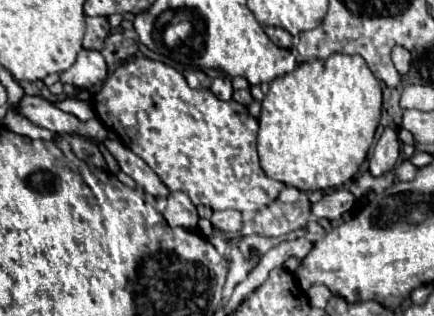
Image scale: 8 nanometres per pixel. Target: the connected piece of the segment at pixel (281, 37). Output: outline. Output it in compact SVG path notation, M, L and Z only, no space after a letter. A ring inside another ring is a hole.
M266 27L264 31L266 31L266 35L270 37L270 41L272 41L274 45L278 45L278 47L282 47L282 49L294 49L294 45L292 45L292 35L290 35L288 31L278 29L278 27Z

